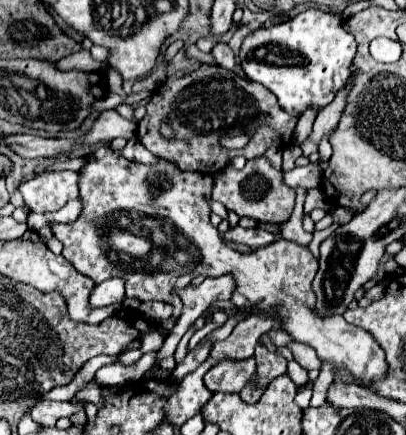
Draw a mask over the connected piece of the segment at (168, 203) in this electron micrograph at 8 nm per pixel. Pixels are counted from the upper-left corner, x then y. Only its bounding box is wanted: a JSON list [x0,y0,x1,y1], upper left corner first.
[49,145,387,379]

